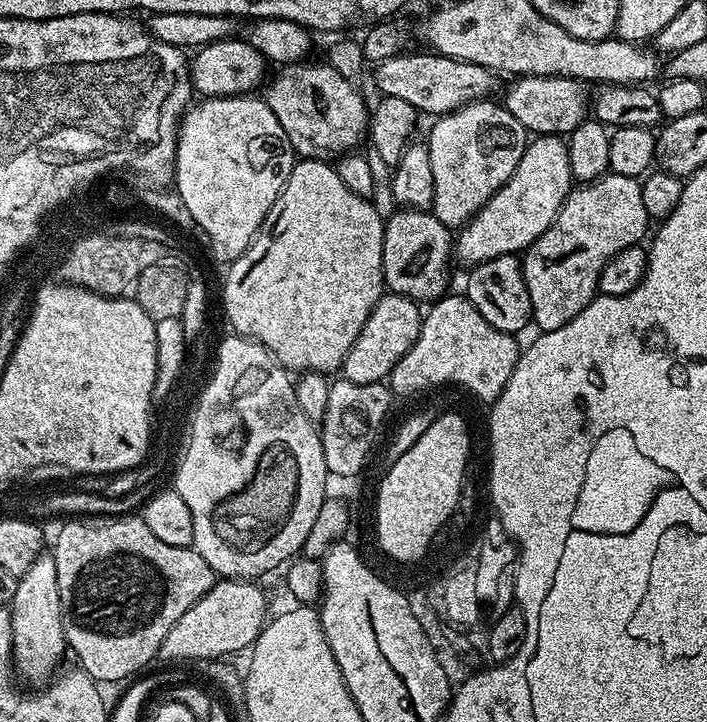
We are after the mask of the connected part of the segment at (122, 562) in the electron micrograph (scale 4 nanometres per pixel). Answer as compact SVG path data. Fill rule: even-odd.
M139 515L81 516L65 519L61 524L64 525L61 526L60 533L56 536L56 545L53 548L51 545L50 554L54 558L54 566L58 570L58 598L62 602L64 643L70 649L71 655L72 652L76 655L76 660L80 663L77 665L91 680L104 686L114 683L115 680L125 679L124 681L127 681L139 673L136 672L139 668L144 668L152 659L157 659L162 642L166 638L166 634L170 634L174 622L178 622L178 618L182 618L182 614L186 614L186 610L190 610L194 606L194 602L198 602L212 589L212 585L216 583L218 577L206 562L206 558L202 558L202 554L198 554L195 548L169 546L167 542L162 542L162 538L157 538L150 531L150 526L146 526L146 522Z

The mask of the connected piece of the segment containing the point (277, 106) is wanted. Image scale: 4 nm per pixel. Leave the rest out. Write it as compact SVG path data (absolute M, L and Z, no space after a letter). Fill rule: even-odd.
M301 62L281 67L278 71L280 73L273 80L271 77L267 81L262 96L267 100L270 110L274 110L274 118L278 118L278 122L282 122L282 130L286 130L286 138L290 138L290 146L297 157L305 160L327 161L329 158L339 157L345 152L351 152L361 147L360 139L362 141L365 139L370 123L370 108L367 103L364 105L359 90L352 85L355 83L349 77L343 76L333 64L310 63Z

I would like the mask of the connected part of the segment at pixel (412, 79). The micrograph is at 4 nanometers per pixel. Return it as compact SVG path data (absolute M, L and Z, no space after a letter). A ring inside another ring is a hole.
M428 50L423 51L417 56L399 54L377 63L374 68L377 93L390 98L406 98L406 102L410 102L410 106L414 106L417 113L429 112L432 118L439 118L445 112L453 112L462 106L473 104L475 100L483 100L493 95L492 91L495 90L498 80L497 73L477 64L433 54Z

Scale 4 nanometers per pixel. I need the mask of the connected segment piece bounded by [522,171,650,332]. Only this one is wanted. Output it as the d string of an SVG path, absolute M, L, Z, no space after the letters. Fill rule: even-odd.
M609 171L607 174L573 187L564 204L557 210L554 222L523 253L522 267L526 278L526 290L530 290L532 318L540 332L558 330L558 326L566 326L598 295L598 278L602 274L602 266L618 254L618 250L626 250L626 246L634 246L643 241L644 231L650 225L650 217L646 214L646 206L642 206L641 181L634 177L623 177Z

